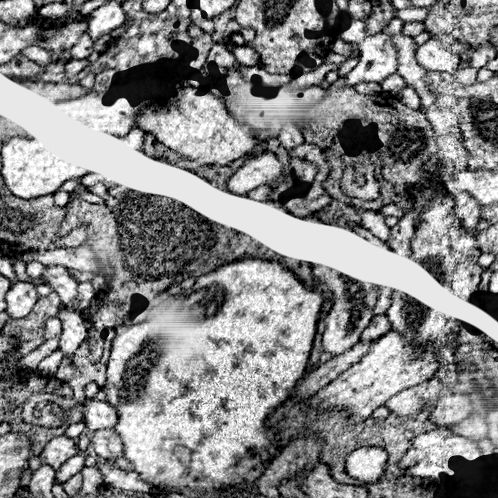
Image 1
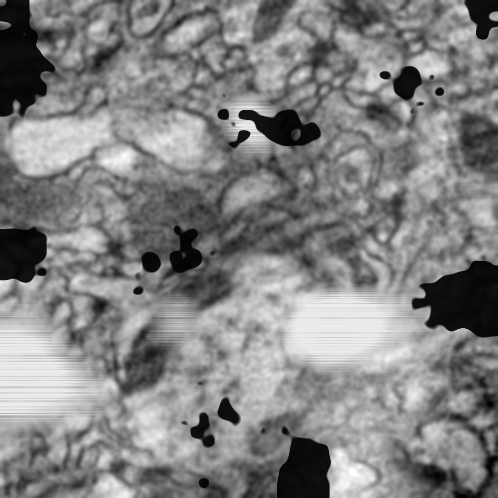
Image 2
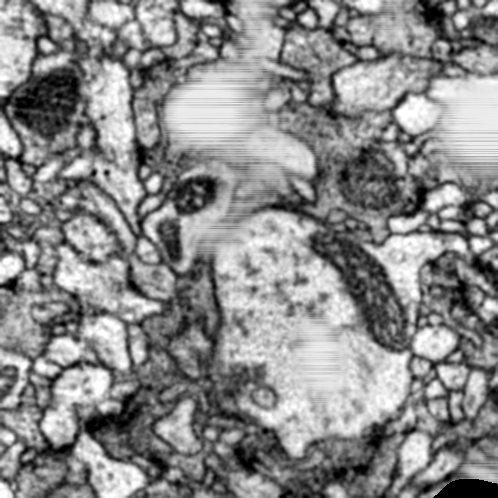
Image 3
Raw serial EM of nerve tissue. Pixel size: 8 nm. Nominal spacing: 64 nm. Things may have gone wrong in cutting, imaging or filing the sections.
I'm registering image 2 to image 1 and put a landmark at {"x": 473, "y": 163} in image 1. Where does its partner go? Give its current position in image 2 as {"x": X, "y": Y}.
{"x": 463, "y": 182}

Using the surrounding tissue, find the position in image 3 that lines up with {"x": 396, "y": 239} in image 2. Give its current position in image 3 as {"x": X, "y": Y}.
{"x": 139, "y": 190}

